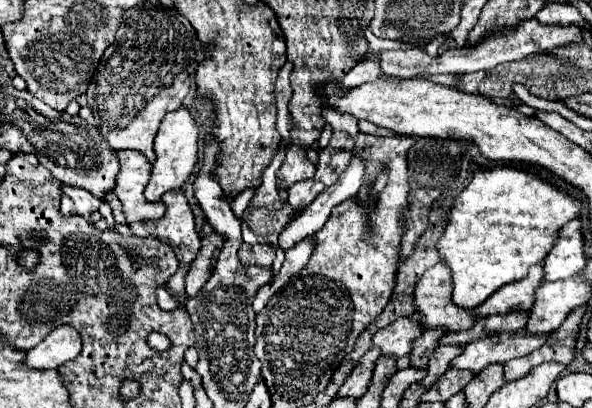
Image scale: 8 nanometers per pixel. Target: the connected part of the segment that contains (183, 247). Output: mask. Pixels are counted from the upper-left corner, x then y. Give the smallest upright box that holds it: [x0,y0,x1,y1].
[130,190,200,264]

